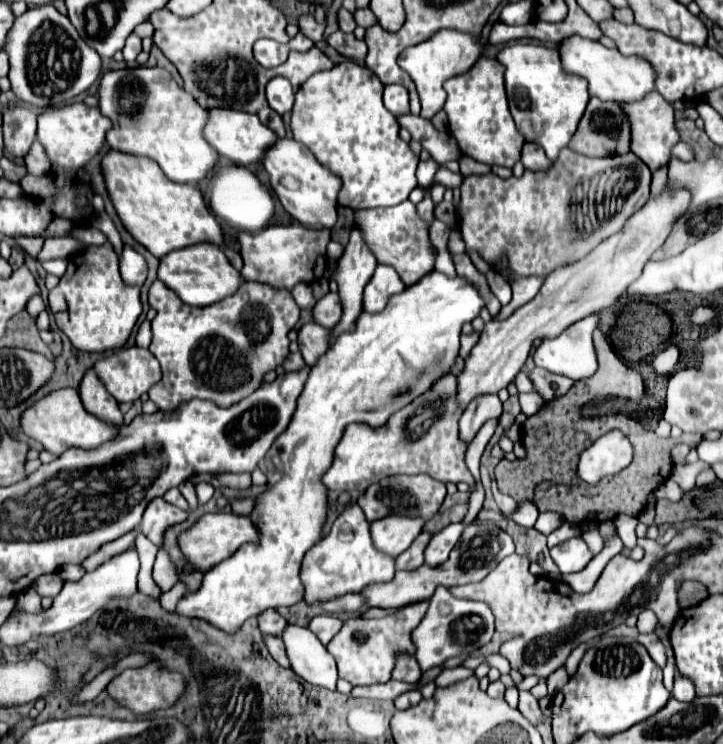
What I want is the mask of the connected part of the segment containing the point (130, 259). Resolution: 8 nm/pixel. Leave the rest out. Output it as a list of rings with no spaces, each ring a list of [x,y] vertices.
[[[124,245],[120,257],[120,275],[126,285],[142,285],[146,281],[146,261],[132,247]]]

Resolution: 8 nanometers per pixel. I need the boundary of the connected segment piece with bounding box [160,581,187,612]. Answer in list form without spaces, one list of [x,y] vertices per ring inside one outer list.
[[[179,581],[168,592],[162,593],[160,597],[160,604],[164,609],[170,612],[174,612],[178,601],[187,594],[185,585]]]

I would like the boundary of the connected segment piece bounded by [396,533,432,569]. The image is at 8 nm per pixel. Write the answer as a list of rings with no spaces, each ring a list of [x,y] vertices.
[[[420,533],[414,543],[396,557],[396,569],[418,569],[420,565],[424,565],[424,549],[430,537],[430,533]]]

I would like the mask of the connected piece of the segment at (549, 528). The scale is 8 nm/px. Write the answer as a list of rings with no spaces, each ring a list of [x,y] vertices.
[[[546,511],[546,513],[540,513],[538,521],[536,521],[536,529],[544,535],[550,535],[554,529],[558,529],[562,525],[562,517],[556,513],[556,511]]]

